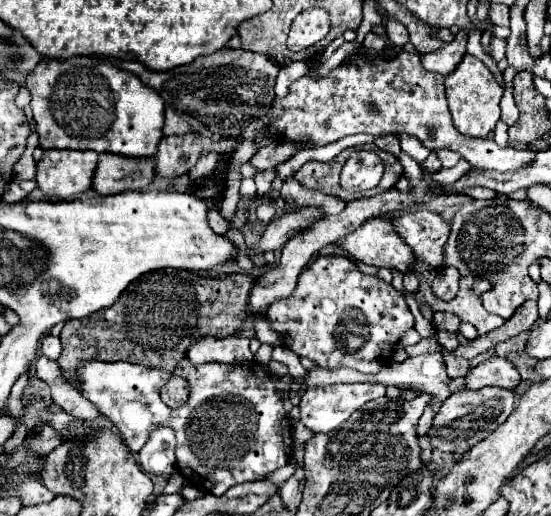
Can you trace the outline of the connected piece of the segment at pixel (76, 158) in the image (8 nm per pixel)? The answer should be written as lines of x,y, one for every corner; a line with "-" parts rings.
52,149
52,151
46,151
42,161
38,163
36,183
44,195
58,195
62,199
76,199
76,197
82,197
86,191
92,189
96,165
98,165
98,153
96,151

